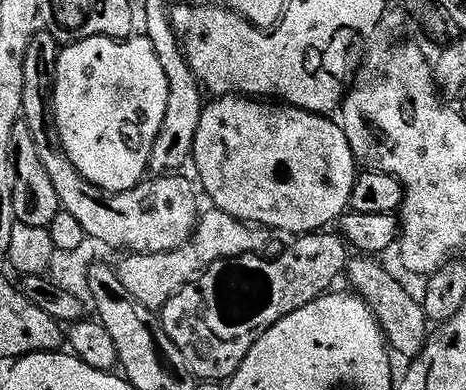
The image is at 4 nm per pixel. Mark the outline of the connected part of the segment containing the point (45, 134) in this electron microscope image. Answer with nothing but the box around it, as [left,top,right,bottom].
[21,30,76,176]

